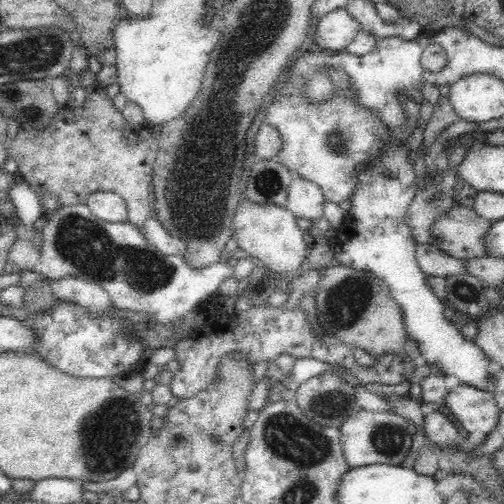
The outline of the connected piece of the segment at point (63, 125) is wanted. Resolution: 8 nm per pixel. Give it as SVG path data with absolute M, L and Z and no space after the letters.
M95 82L87 88L82 108L68 106L66 112L56 113L52 122L39 131L20 127L18 134L10 140L7 154L16 161L24 180L41 198L44 194L54 194L58 198L58 206L67 207L86 203L88 196L94 192L112 192L126 203L126 221L143 232L143 226L154 216L150 184L153 184L157 147L155 131L146 122L139 127L128 123L122 113L114 109L112 100L106 97L106 86Z

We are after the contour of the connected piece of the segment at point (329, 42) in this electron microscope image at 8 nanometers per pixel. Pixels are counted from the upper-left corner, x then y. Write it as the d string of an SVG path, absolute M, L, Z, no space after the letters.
M346 7L335 8L317 23L315 41L326 52L347 48L360 30L359 22L350 16Z

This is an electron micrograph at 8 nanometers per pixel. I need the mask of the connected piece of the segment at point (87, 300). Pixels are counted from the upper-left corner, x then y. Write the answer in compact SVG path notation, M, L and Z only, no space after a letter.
M64 277L56 279L51 284L51 289L57 299L75 302L86 311L105 312L113 306L107 290L94 281Z

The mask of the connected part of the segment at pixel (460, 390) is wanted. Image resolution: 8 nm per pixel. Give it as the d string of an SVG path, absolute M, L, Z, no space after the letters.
M468 385L454 387L443 403L466 432L490 433L501 413L494 394Z

